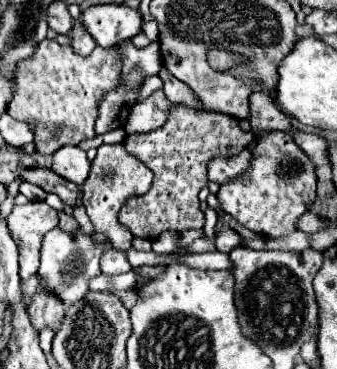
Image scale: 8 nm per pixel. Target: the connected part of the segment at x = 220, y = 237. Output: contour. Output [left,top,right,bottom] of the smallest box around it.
[215,222,241,253]

